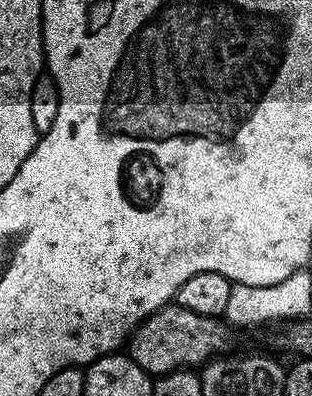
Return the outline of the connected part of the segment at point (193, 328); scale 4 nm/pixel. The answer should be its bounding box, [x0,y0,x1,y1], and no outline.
[129,303,228,375]

